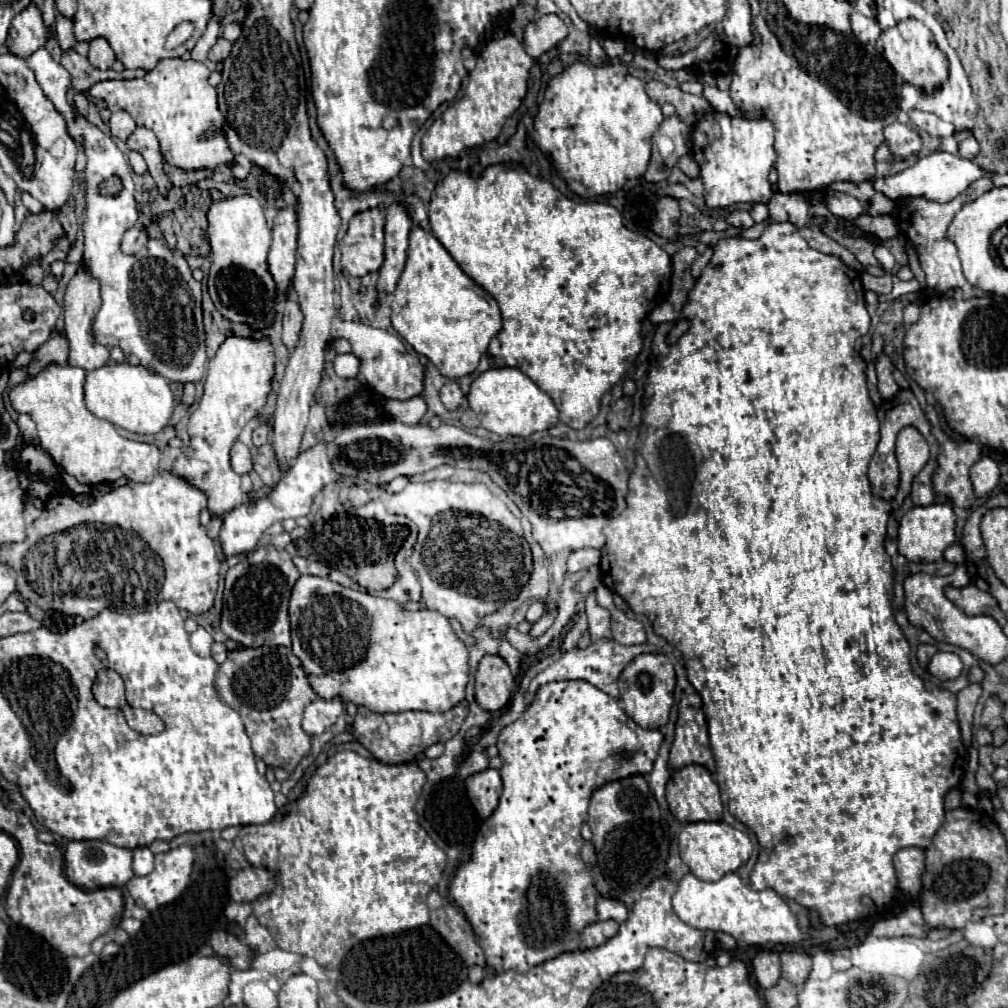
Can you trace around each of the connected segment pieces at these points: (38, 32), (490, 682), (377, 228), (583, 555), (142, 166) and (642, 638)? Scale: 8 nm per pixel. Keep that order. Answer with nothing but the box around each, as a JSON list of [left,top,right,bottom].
[[6,4,46,58],[476,656,514,712],[342,208,384,276],[568,548,600,574],[129,152,147,175],[606,606,646,644]]

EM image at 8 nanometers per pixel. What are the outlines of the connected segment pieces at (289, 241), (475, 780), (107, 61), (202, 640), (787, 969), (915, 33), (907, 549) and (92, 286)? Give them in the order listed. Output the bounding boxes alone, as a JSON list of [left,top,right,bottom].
[[268,208,298,298],[466,770,502,818],[88,37,116,70],[190,627,212,656],[780,950,812,984],[876,18,948,92],[898,504,956,562],[64,268,110,372]]

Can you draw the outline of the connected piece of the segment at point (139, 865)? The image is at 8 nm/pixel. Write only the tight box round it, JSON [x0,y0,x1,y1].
[132,846,154,876]

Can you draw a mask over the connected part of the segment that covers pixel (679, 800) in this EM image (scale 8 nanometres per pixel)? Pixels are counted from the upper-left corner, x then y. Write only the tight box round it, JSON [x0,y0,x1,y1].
[666,766,722,822]

